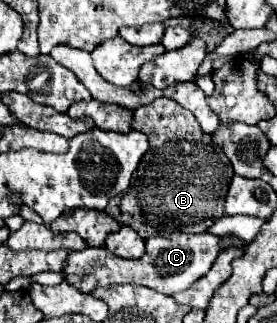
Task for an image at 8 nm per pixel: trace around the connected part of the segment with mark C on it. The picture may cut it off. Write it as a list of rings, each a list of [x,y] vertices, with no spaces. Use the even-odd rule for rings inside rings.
[[[205,231],[205,233],[157,233],[149,237],[149,247],[145,257],[141,259],[123,259],[111,253],[107,247],[91,247],[85,251],[69,253],[69,265],[65,265],[63,273],[67,281],[73,281],[77,289],[83,293],[91,293],[95,287],[105,287],[111,283],[135,283],[155,289],[165,295],[173,295],[189,289],[199,277],[203,277],[213,261],[221,253],[221,237]]]

